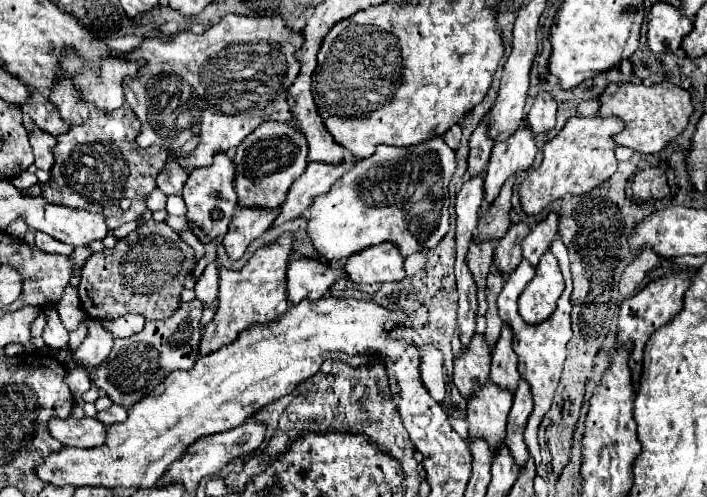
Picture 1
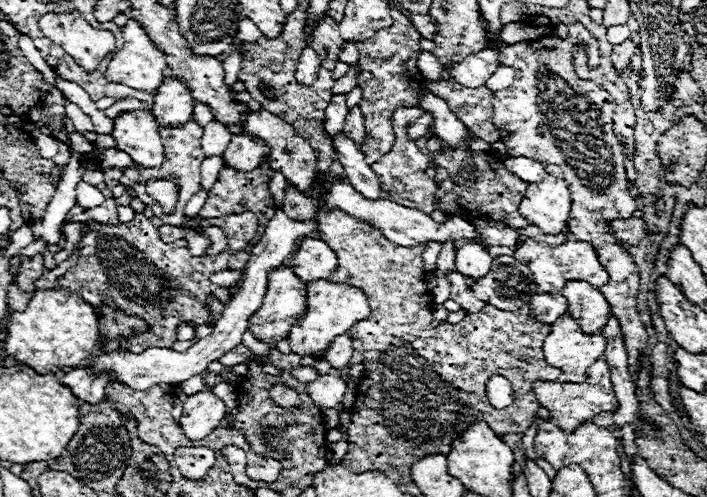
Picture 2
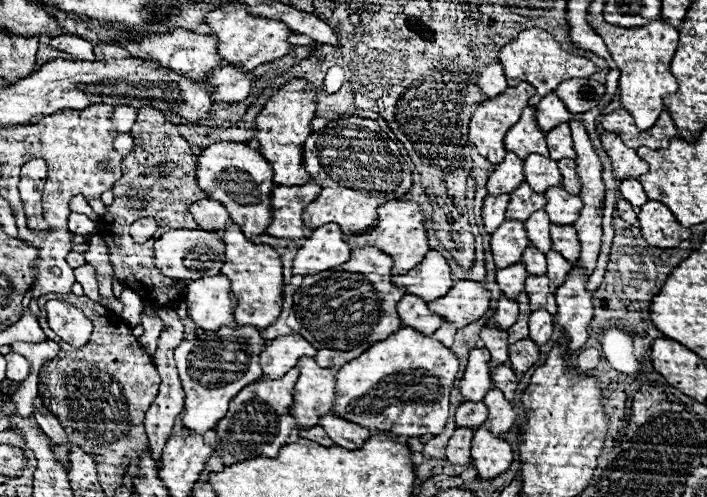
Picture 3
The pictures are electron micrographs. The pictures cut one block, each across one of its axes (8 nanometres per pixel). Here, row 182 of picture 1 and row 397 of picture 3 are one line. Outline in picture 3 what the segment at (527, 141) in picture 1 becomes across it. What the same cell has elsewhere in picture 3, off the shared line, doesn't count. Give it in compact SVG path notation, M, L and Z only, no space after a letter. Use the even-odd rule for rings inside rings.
M498 388L490 390L484 396L484 404L488 408L488 418L484 422L484 424L488 424L488 430L492 430L494 436L500 436L500 434L508 432L510 426L514 424L514 420L516 420L514 404L504 400L504 394Z

